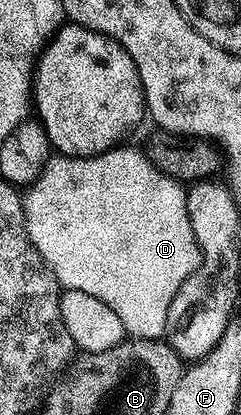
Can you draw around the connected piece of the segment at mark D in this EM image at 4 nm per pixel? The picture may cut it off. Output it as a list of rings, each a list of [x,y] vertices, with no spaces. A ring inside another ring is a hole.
[[[118,145],[112,151],[104,151],[102,155],[92,155],[86,159],[62,154],[50,158],[45,168],[42,169],[41,176],[33,183],[28,184],[26,191],[29,192],[24,192],[25,224],[29,230],[29,240],[35,245],[35,249],[43,257],[46,267],[53,272],[53,276],[57,278],[57,282],[61,284],[62,288],[82,290],[83,293],[89,293],[92,297],[103,301],[108,308],[115,311],[124,330],[132,338],[160,340],[165,334],[167,313],[179,285],[186,279],[190,271],[195,270],[201,264],[201,247],[197,243],[187,213],[186,188],[170,175],[165,175],[159,169],[155,169],[155,165],[151,165],[151,161],[145,156],[144,150],[137,148],[136,151],[133,147],[125,146]]]

